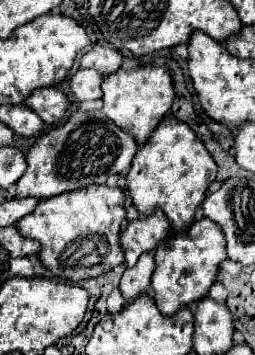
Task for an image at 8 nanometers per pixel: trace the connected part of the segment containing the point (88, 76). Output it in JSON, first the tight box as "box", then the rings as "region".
{"box":[71,68,103,102],"region":[[[79,68],[71,78],[71,92],[79,102],[101,98],[101,80],[103,80],[101,72]]]}

